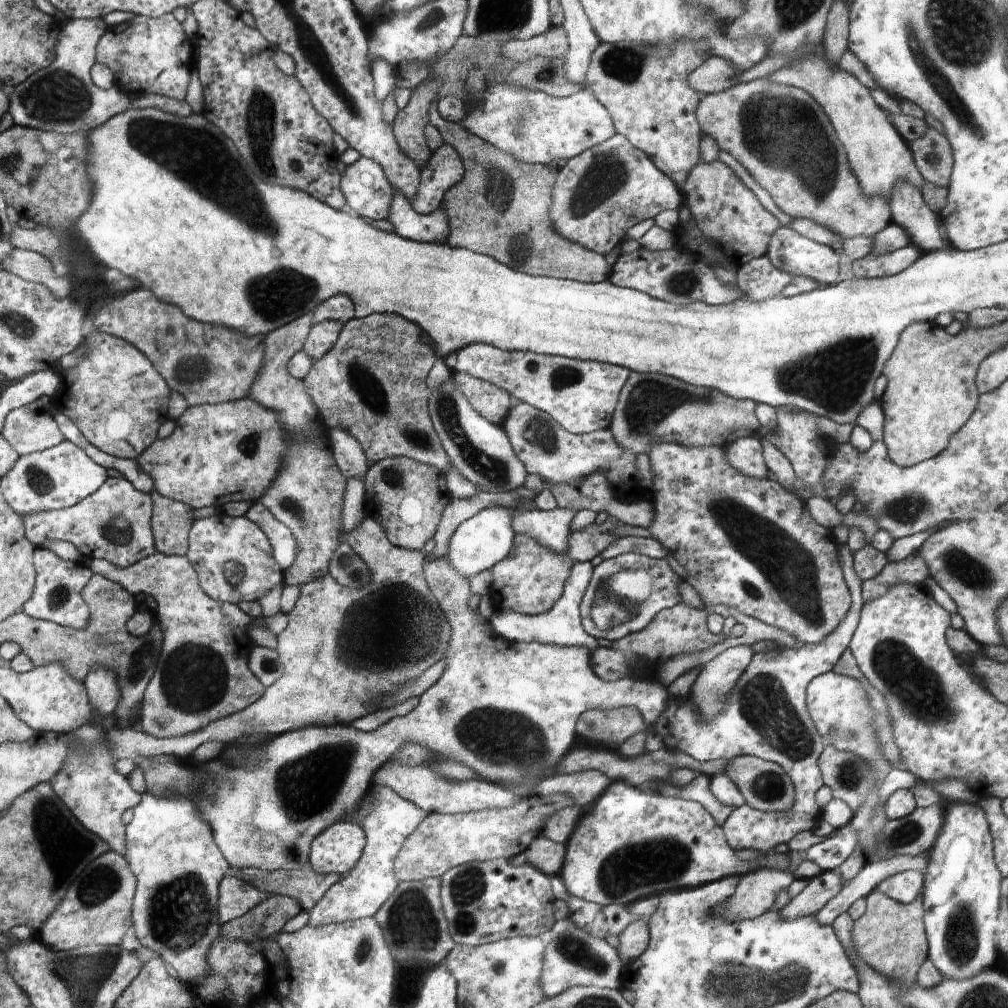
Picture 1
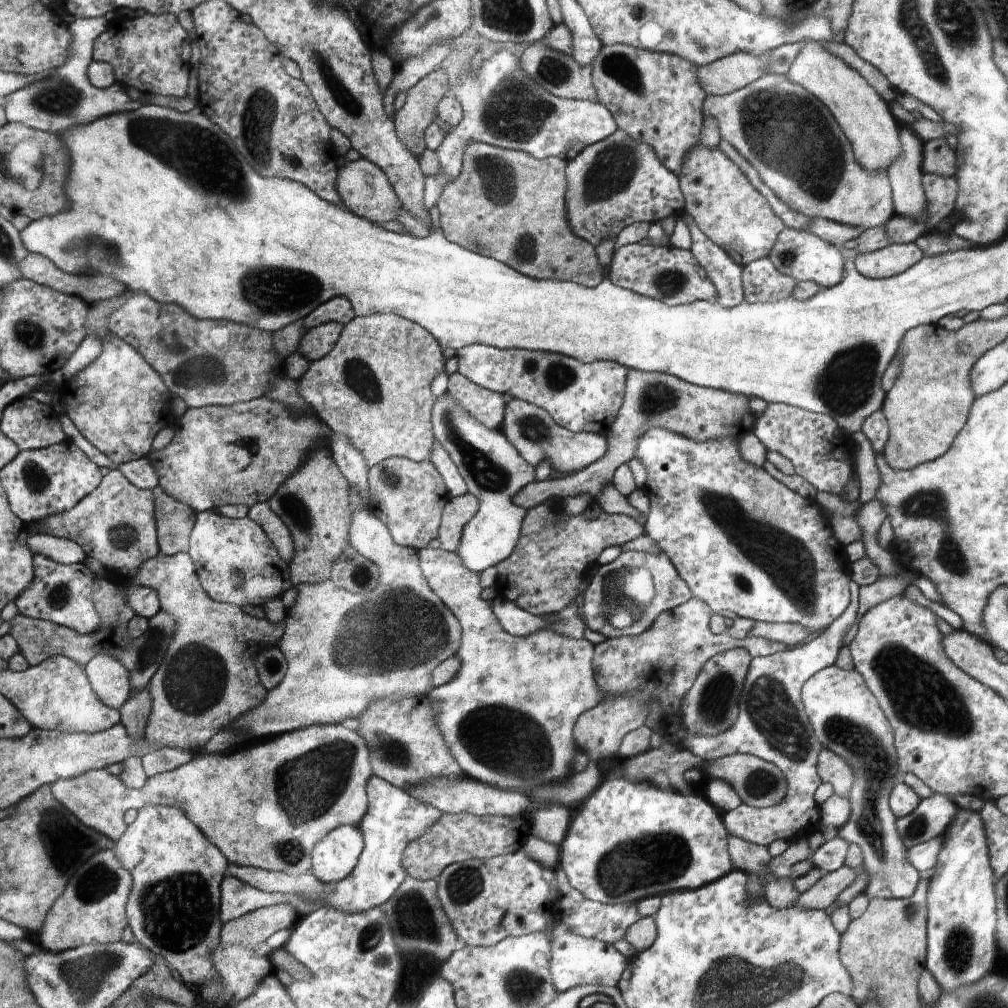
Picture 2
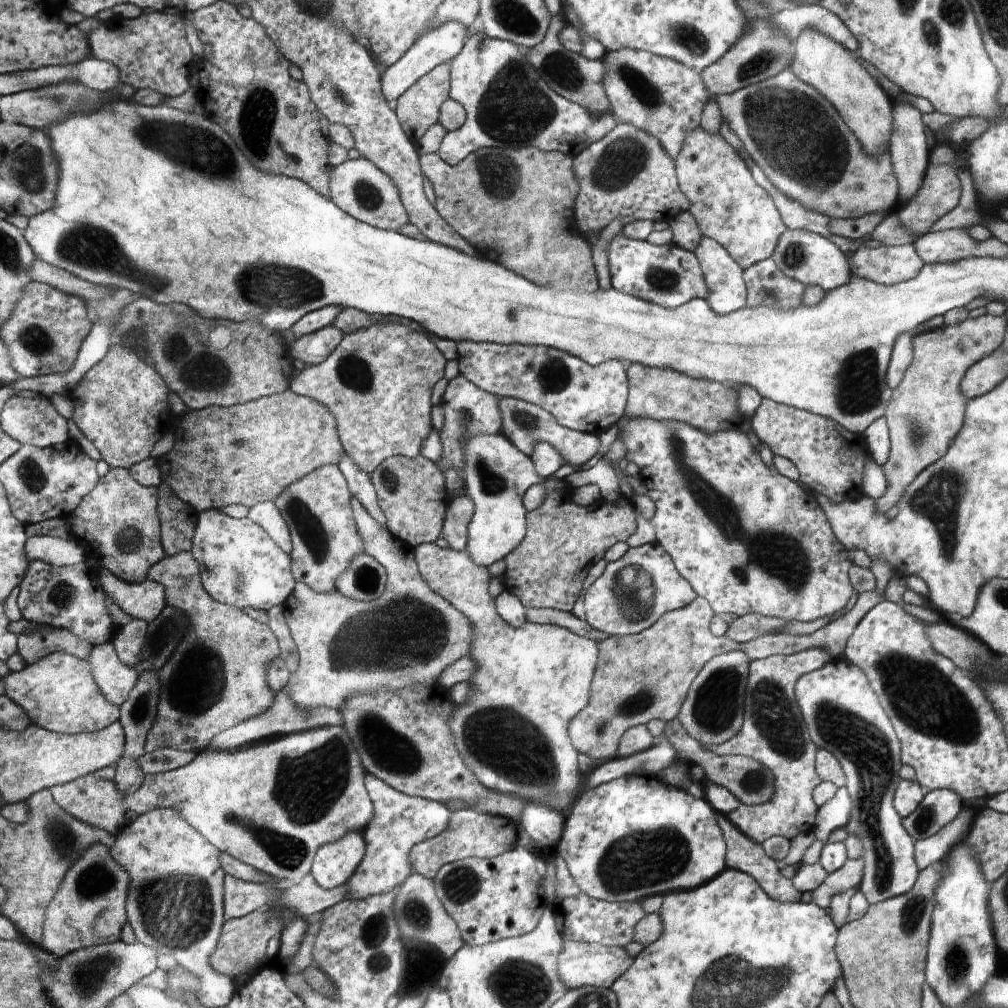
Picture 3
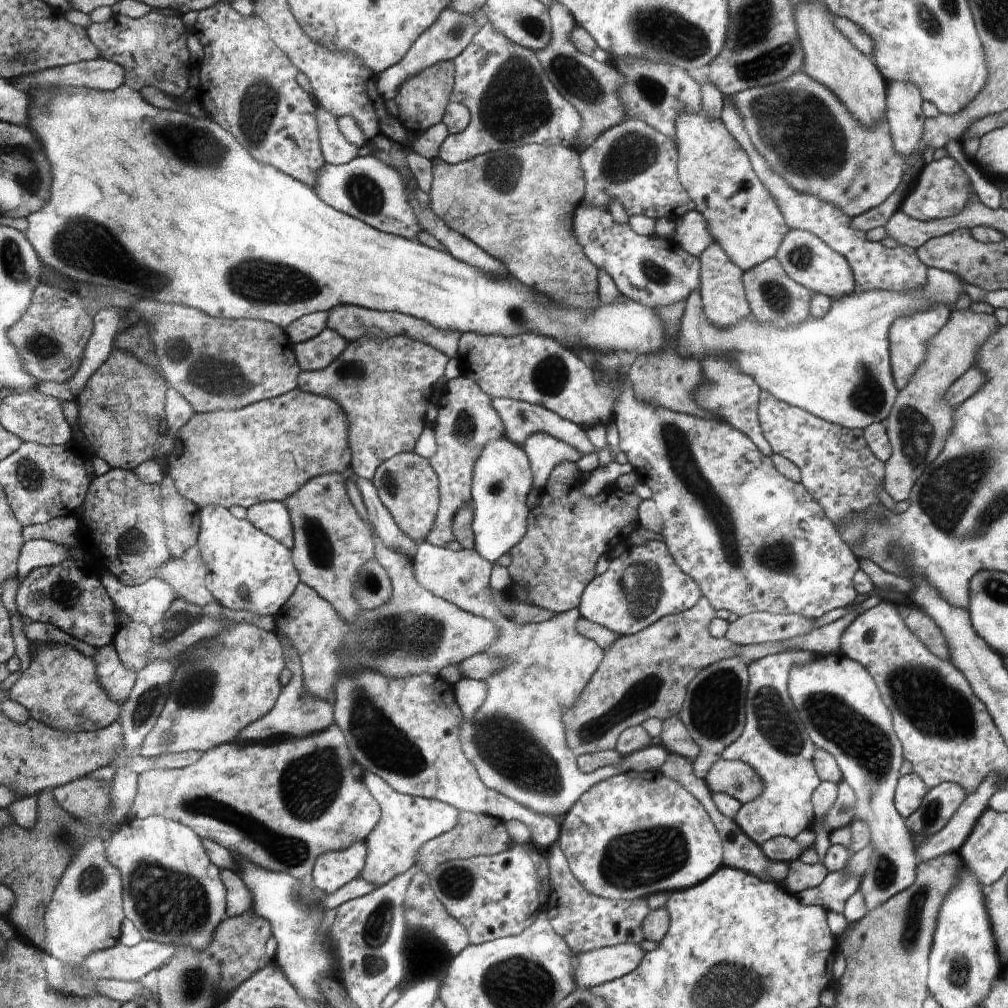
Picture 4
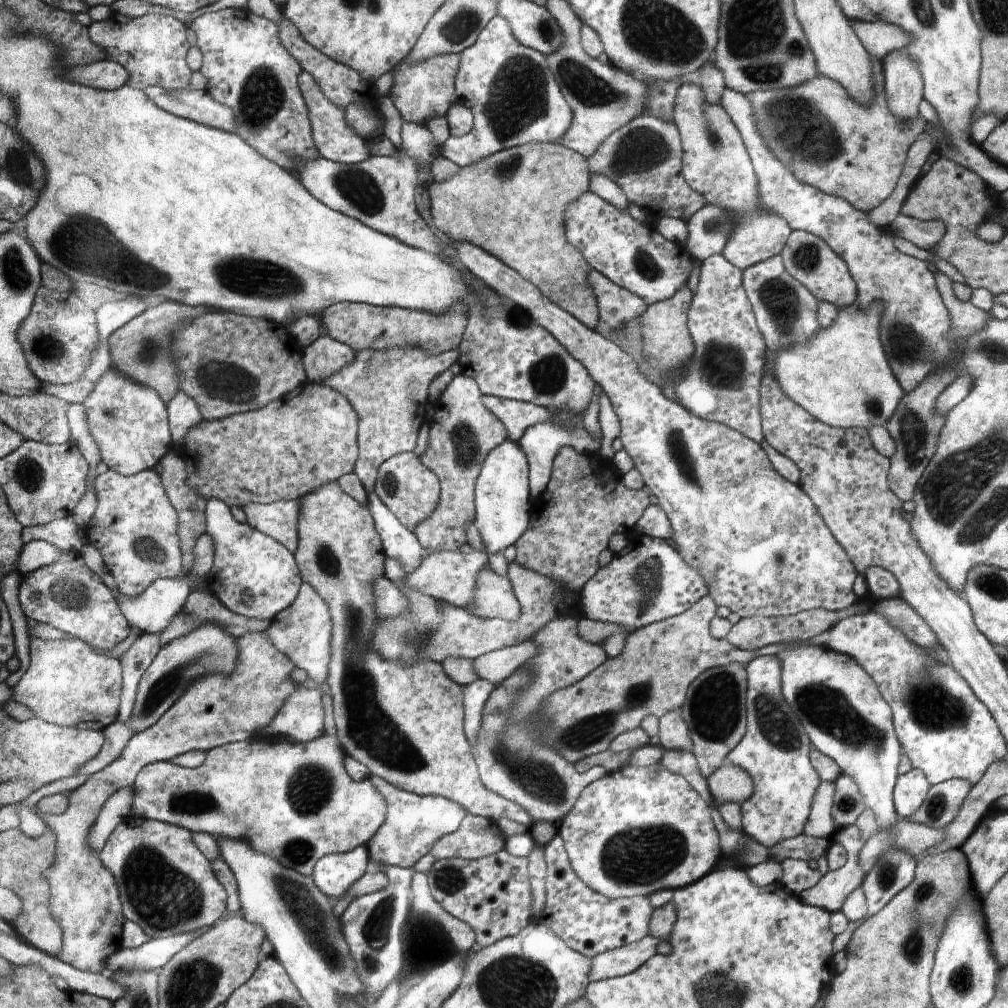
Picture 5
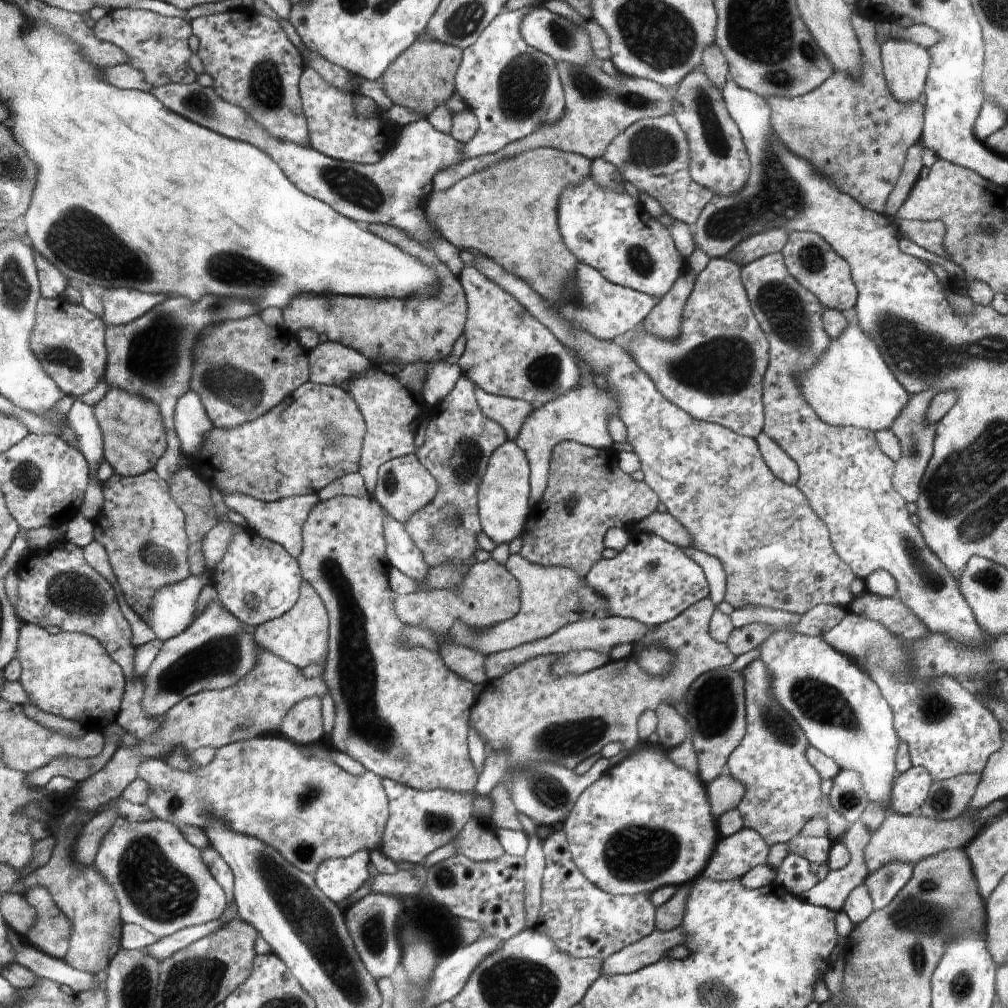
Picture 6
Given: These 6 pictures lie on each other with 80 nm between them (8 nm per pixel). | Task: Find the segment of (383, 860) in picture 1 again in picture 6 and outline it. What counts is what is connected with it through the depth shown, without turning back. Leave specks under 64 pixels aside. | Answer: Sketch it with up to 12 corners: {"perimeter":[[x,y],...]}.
{"perimeter":[[381,781],[380,852],[422,862],[474,818],[471,794]]}

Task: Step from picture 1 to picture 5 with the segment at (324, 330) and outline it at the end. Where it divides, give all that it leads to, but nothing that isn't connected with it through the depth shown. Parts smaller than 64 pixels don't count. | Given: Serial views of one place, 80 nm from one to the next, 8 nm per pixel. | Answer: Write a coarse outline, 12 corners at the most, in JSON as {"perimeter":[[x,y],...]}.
{"perimeter":[[330,335],[305,349],[310,383],[323,383],[355,359]]}

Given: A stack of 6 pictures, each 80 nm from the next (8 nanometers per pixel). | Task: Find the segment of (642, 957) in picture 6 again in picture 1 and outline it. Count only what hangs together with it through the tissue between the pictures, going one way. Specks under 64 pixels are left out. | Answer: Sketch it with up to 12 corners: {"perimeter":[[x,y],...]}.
{"perimeter":[[568,918],[541,939],[541,987],[618,989],[625,960]]}

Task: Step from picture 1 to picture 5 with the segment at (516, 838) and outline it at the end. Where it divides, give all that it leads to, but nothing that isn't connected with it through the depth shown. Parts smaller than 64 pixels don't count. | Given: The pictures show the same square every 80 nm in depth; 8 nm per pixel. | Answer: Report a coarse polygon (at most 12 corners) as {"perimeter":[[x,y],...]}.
{"perimeter":[[468,814],[430,853],[468,860],[500,853],[493,820]]}

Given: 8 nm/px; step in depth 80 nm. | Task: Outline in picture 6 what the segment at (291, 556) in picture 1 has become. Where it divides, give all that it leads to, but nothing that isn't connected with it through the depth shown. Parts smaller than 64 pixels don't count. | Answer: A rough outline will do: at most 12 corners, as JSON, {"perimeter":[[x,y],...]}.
{"perimeter":[[317,493],[262,501],[225,495],[247,528],[303,552],[303,527]]}

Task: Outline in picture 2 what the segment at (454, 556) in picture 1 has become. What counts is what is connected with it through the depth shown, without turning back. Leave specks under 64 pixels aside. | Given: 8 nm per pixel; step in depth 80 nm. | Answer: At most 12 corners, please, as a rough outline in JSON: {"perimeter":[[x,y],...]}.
{"perimeter":[[446,392],[436,439],[479,501],[457,554],[480,574],[516,549],[537,472]]}

